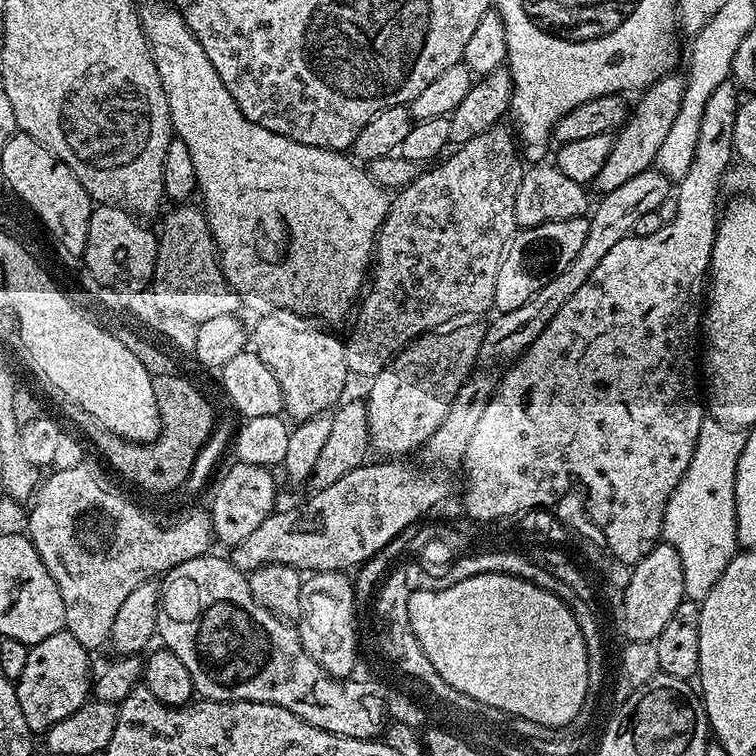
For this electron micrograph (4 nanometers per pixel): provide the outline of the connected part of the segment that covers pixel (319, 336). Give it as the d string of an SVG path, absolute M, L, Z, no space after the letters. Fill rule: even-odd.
M284 308L271 311L256 325L251 325L250 340L258 358L270 366L270 374L274 374L278 386L282 386L287 419L299 422L331 413L345 399L344 387L350 381L345 341L332 332L312 328L313 321L299 313L287 312Z

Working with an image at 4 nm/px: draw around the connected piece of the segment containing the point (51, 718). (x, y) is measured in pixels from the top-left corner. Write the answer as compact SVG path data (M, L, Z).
M66 630L58 634L50 634L50 638L42 638L42 642L29 647L26 654L26 666L14 683L18 703L22 705L22 715L26 718L26 726L30 726L33 734L47 732L58 722L62 722L62 718L70 718L74 710L88 703L94 679L94 667L92 668L91 662L88 661L88 656L90 656L89 649L84 648L82 642L78 642L78 638L74 638L74 634Z

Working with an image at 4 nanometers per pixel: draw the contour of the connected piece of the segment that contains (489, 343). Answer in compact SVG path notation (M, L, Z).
M649 170L630 178L623 186L618 186L618 190L603 193L599 197L600 205L593 207L588 220L588 233L586 242L582 242L582 250L566 266L566 270L559 272L556 277L547 283L528 303L524 303L517 310L499 313L496 320L484 331L483 344L480 352L480 360L509 360L519 357L525 349L536 340L538 334L554 318L558 310L566 304L568 298L594 274L594 266L602 262L602 257L608 253L610 246L614 242L623 240L625 236L632 232L634 222L651 212L659 212L662 202L666 202L673 195L674 184L669 177L659 170Z

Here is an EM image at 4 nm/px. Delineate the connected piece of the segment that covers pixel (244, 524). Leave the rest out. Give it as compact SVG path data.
M234 463L232 469L220 480L216 493L212 496L212 535L225 546L231 546L242 542L277 507L276 504L276 480L271 476L272 472L262 465Z

